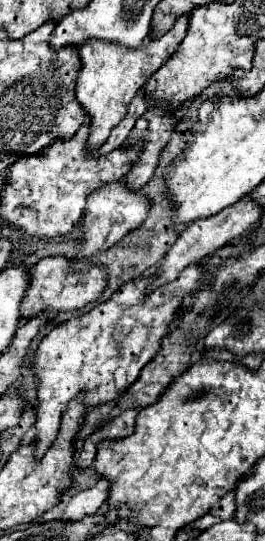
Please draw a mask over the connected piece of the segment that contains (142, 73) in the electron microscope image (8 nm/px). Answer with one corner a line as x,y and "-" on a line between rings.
179,16
175,26
163,34
161,38
145,38
143,44
135,50
129,50
127,46
115,46
115,42
83,42
79,48
79,56
83,62
83,68
79,70
79,82
77,82
77,100
91,116
91,134
89,134
89,150
97,150
103,140
107,140
109,132
121,122
121,118
127,114
129,102
137,96
137,92
145,86
147,78
159,70
159,66
177,50
179,42
187,34
187,22
189,16

